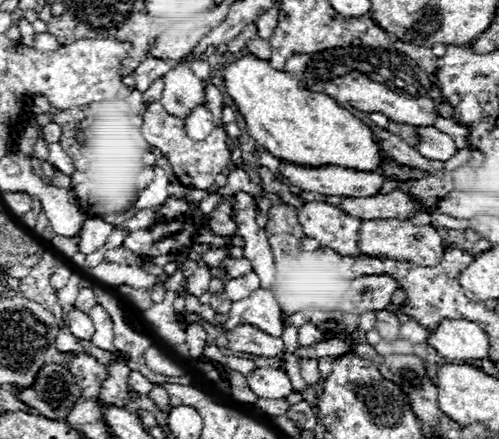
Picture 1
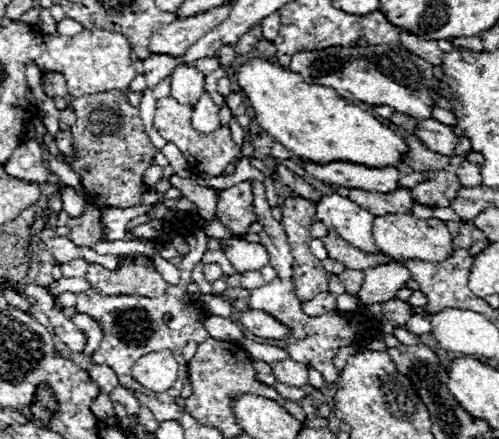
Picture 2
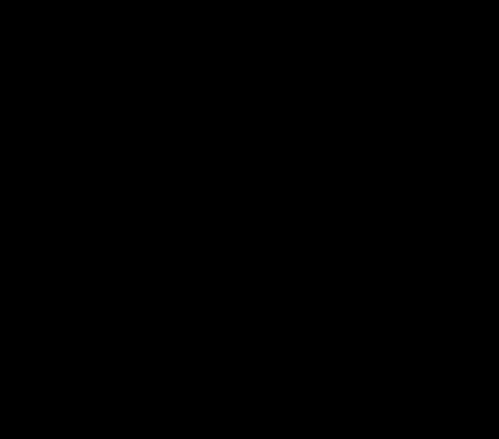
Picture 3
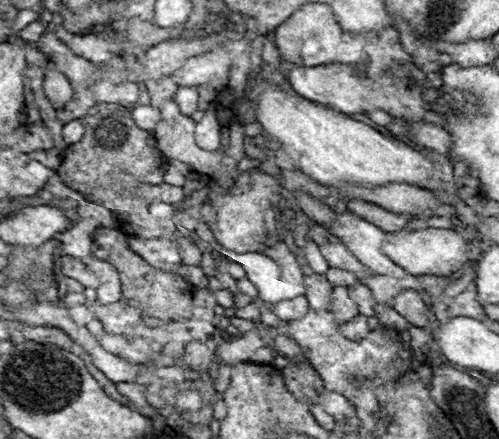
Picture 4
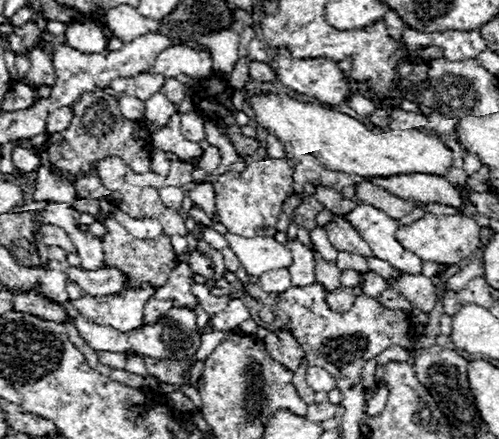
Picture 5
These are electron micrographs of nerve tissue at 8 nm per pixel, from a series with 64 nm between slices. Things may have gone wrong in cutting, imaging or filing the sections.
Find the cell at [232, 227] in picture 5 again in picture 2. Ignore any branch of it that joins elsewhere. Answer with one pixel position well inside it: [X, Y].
[235, 211]

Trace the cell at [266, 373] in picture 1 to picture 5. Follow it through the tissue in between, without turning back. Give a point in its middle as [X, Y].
[319, 381]

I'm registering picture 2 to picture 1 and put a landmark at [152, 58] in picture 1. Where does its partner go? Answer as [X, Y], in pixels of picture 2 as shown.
[160, 50]

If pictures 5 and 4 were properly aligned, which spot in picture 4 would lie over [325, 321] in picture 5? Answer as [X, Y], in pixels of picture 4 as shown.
[343, 349]

